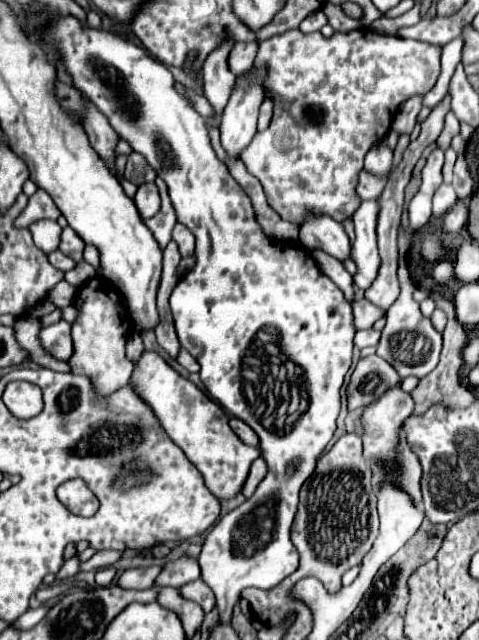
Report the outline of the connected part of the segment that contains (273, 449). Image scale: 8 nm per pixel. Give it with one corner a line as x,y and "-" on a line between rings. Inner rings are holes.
68,16
68,18
60,18
56,24
44,26
40,32
32,34
42,48
46,50
46,54
50,56
50,60
54,62
54,54
60,54
60,60
66,64
68,74
72,76
74,84
78,90
82,90
82,94
86,94
96,108
110,120
112,128
118,132
120,138
124,138
136,152
140,152
148,164
156,170
158,176
162,176
168,184
168,192
172,198
172,204
176,208
178,214
178,222
182,222
184,226
188,226
192,230
192,234
196,236
196,266
192,268
192,272
188,272
186,276
180,278
180,282
176,284
172,296
170,296
170,308
172,308
172,316
174,316
174,324
176,324
176,334
180,338
180,344
198,360
200,364
200,378
204,382
204,386
208,388
210,396
214,400
220,402
220,406
224,406
226,412
230,412
232,416
244,420
260,438
260,448
262,448
262,456
268,464
268,474
266,478
260,482
260,486
256,488
256,492
244,502
240,504
236,510
228,512
224,518
220,518
220,522
210,530
210,534
204,540
202,552
198,556
198,564
202,568
202,580
212,588
214,596
216,596
216,608
220,614
220,624
230,624
232,622
232,610
240,600
240,592
248,586
254,588
274,588
278,582
282,582
284,576
292,574
298,566
298,554
296,548
290,542
290,524
294,520
296,514
296,504
298,504
298,492
300,486
304,484
304,480
312,474
316,460
320,458
322,450
326,448
326,444
330,442
334,430
336,430
336,418
340,412
340,388
344,382
344,376
352,364
352,338
356,334
356,328
352,326
352,306
348,304
348,300
344,298
342,290
316,266
316,262
310,258
308,252
300,252
300,248
292,246
290,242
282,242
282,240
274,240
268,238
260,224
254,218
254,210
250,204
250,198
246,196
246,192
236,184
236,180
230,176
228,166
224,166
224,162
220,162
210,146
210,138
206,132
206,120
186,102
178,96
178,92
174,90
174,78
170,74
170,70
158,62
156,58
148,56
140,46
136,46
130,40
112,36
106,30
96,30
96,28
82,28
82,24

